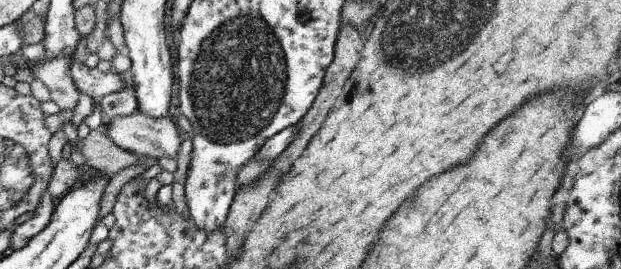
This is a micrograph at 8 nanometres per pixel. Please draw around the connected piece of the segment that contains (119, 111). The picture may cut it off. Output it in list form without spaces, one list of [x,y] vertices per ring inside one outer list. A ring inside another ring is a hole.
[[[130,77],[126,80],[125,88],[121,92],[103,96],[99,100],[101,106],[101,128],[105,133],[107,132],[107,122],[113,116],[129,116],[137,110],[137,104],[134,94],[134,84]]]

